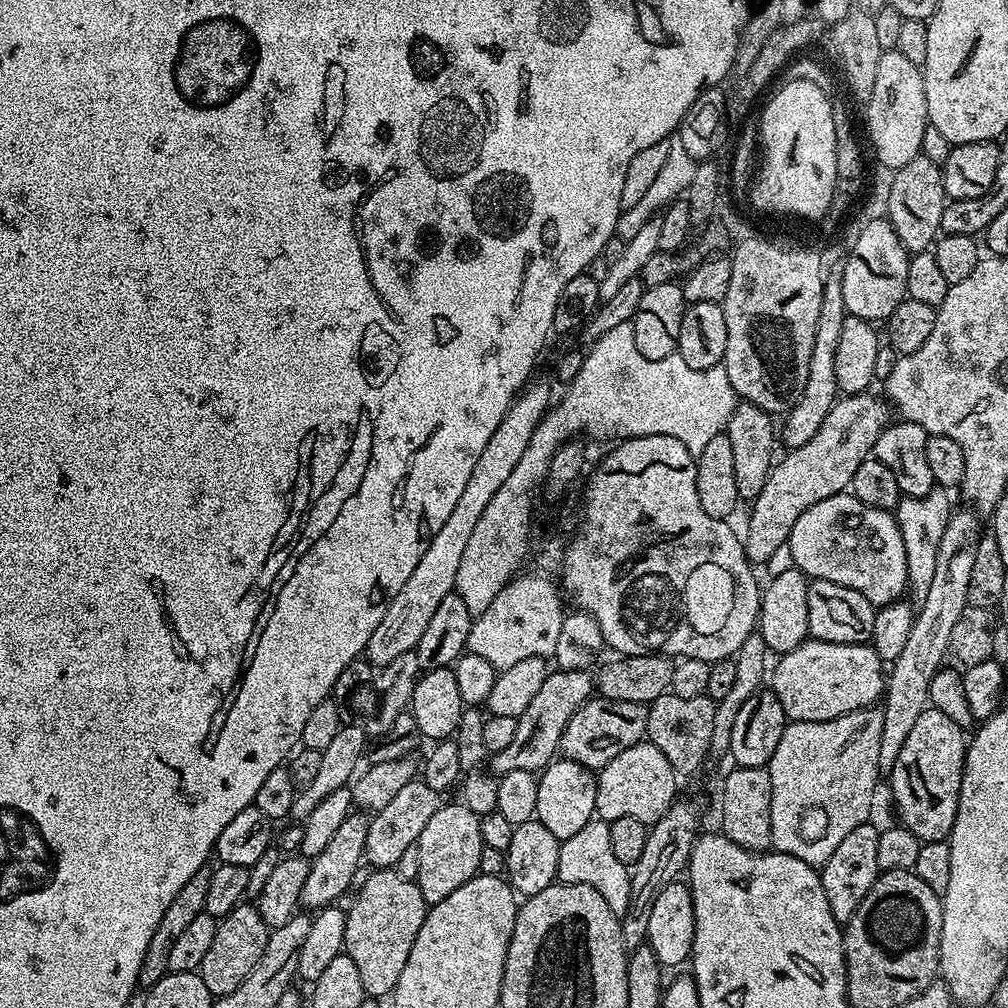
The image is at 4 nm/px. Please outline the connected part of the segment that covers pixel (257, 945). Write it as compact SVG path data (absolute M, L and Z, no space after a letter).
M241 902L237 908L230 910L230 914L219 917L214 930L214 943L198 969L202 982L206 982L206 990L210 990L213 998L231 994L242 986L242 982L246 982L246 974L254 970L258 958L262 958L262 950L266 950L269 931L259 907L252 902Z

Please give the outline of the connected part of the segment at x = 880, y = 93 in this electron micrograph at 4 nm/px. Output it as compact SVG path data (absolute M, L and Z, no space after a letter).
M895 50L881 51L874 90L866 102L864 120L868 123L868 140L876 151L876 160L888 170L906 166L906 162L921 155L922 134L930 127L926 106L926 86L921 65L910 62L906 54Z

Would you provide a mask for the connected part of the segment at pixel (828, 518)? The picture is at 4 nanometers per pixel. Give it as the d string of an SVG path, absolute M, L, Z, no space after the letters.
M851 494L831 496L822 498L822 502L814 502L814 506L810 506L810 510L806 510L802 518L794 522L794 530L790 530L787 543L790 546L793 565L805 576L812 580L838 582L838 586L858 590L858 594L866 597L871 604L892 604L901 599L909 587L906 546L902 546L902 534L895 515L886 510L866 506Z

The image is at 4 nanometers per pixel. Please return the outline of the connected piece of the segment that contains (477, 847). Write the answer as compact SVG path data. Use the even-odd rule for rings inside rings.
M462 802L456 804L441 803L438 814L426 822L422 834L414 845L416 873L414 879L422 890L422 898L429 906L450 898L458 886L470 882L480 871L478 857L486 847L480 829L480 817L475 816Z

